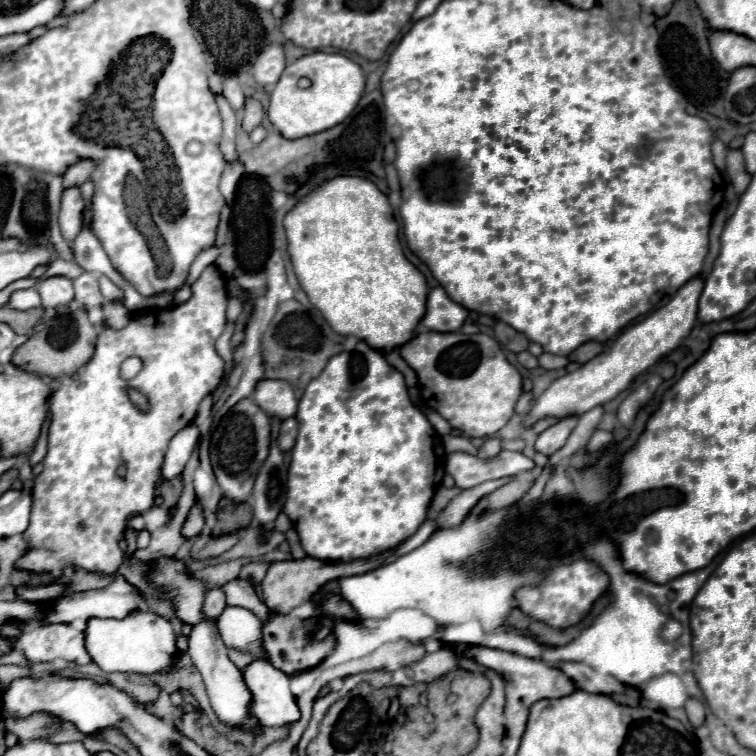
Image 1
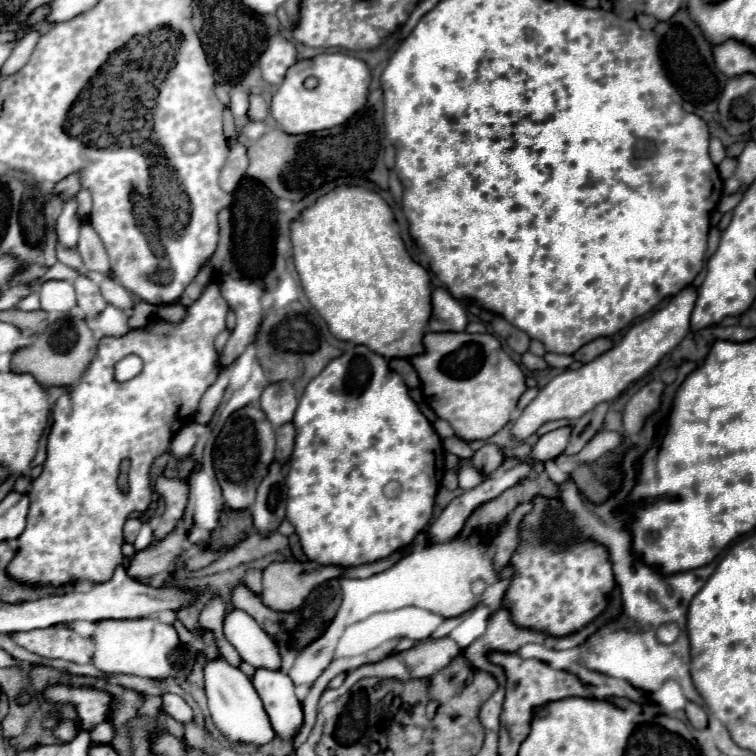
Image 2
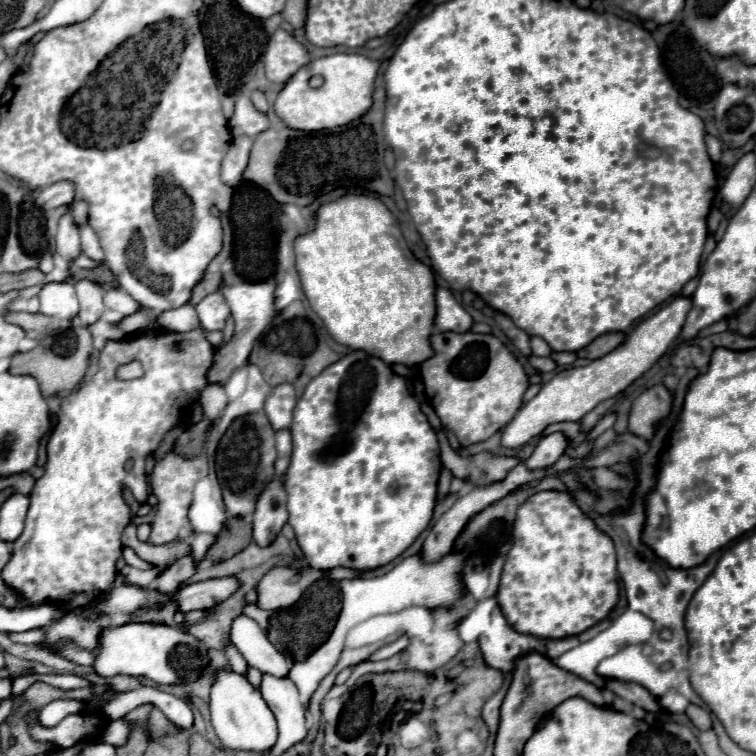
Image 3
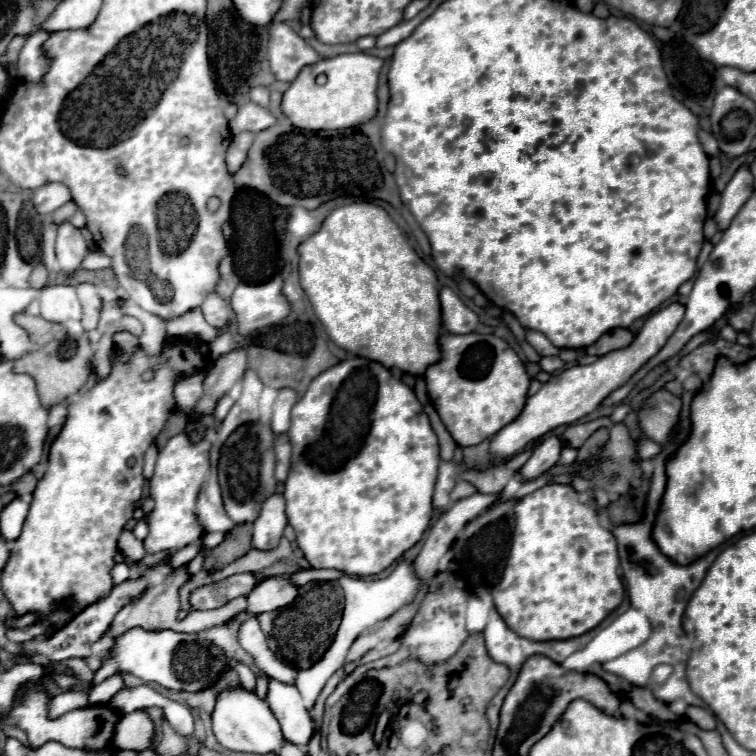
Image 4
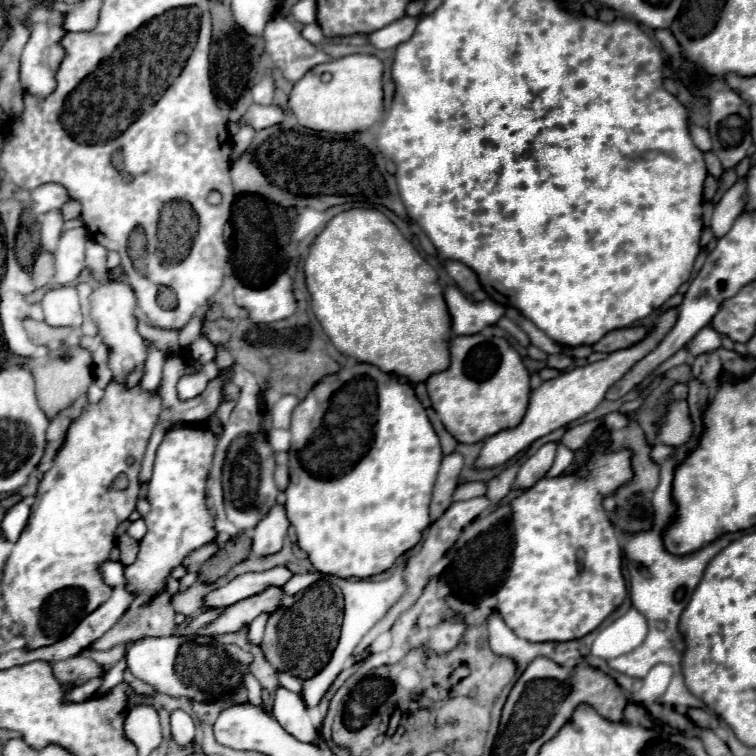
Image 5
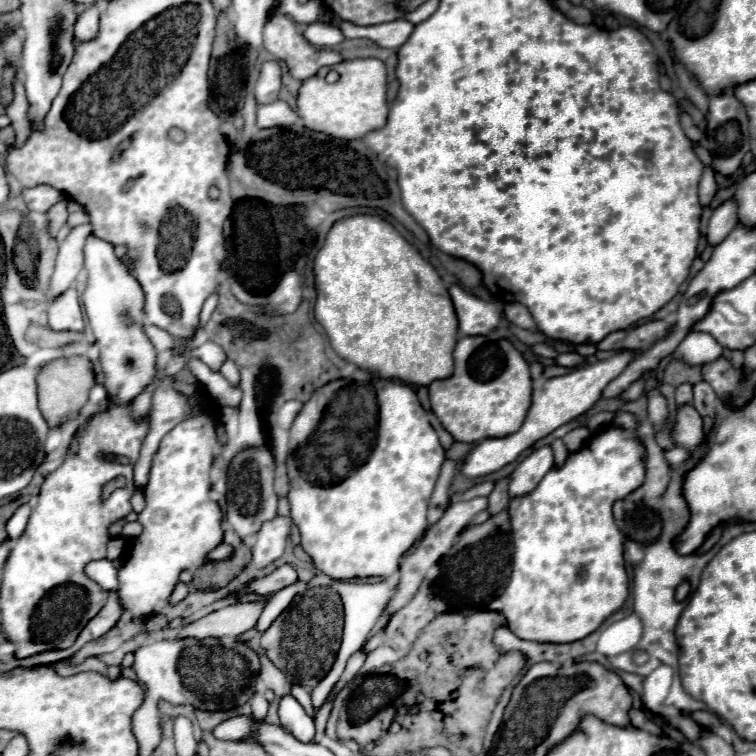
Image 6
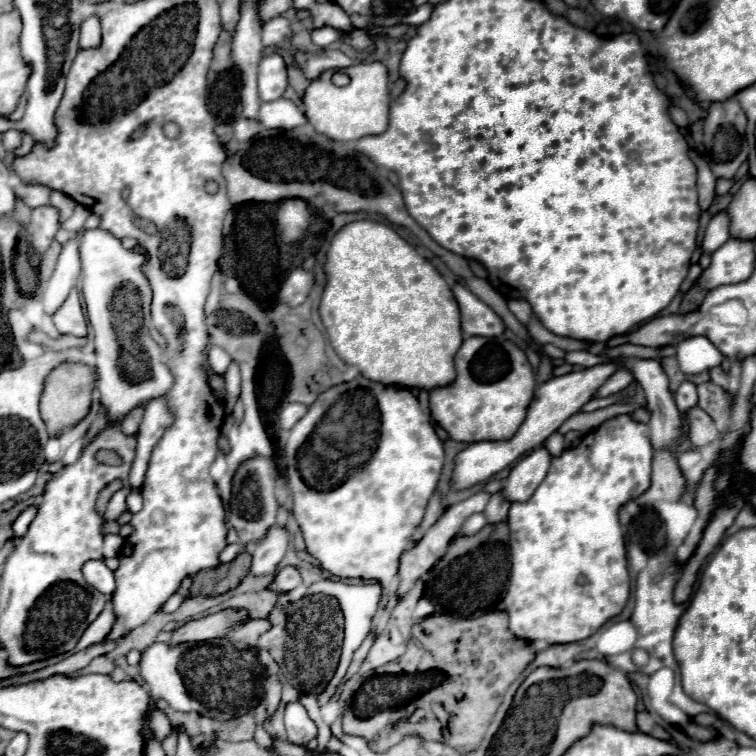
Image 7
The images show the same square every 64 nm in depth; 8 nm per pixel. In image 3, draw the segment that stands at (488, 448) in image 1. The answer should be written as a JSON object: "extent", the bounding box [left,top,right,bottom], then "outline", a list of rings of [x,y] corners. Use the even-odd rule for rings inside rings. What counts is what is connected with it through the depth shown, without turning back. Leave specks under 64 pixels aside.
{"extent":[422,404,522,488],"outline":[[[422,404],[422,412],[428,416],[432,428],[436,430],[438,434],[438,442],[440,442],[440,458],[442,458],[442,464],[452,470],[452,474],[456,478],[462,478],[466,482],[470,482],[472,486],[480,486],[484,488],[484,484],[494,484],[494,482],[500,482],[504,480],[504,476],[516,466],[520,464],[522,460],[520,458],[504,458],[504,456],[492,456],[492,454],[476,454],[476,456],[470,456],[470,458],[464,458],[460,454],[456,454],[452,448],[450,448],[450,442],[446,438],[446,434],[438,428],[442,428],[442,422],[440,418],[436,416],[434,408],[430,404]]]}

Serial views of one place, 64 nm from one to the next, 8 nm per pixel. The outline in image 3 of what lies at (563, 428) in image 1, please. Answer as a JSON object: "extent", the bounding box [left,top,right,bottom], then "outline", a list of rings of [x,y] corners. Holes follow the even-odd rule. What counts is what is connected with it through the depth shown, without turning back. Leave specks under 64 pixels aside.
{"extent":[524,432,568,470],"outline":[[[562,432],[544,436],[544,438],[540,440],[540,444],[534,448],[532,456],[530,456],[524,464],[526,464],[528,468],[532,468],[532,470],[550,468],[550,466],[554,466],[554,462],[564,454],[566,446],[568,446],[568,440],[564,438]]]}

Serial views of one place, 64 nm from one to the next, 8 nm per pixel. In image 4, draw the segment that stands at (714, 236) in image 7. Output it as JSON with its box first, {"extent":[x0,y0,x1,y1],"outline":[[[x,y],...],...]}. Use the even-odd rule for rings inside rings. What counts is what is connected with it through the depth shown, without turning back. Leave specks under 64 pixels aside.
{"extent":[714,166,754,230],"outline":[[[742,166],[734,178],[728,182],[726,190],[722,192],[722,200],[720,200],[720,208],[714,216],[714,222],[718,226],[718,230],[726,230],[728,224],[732,222],[732,218],[738,214],[738,210],[746,204],[746,200],[752,196],[754,188],[752,188],[752,174],[746,166]]]}

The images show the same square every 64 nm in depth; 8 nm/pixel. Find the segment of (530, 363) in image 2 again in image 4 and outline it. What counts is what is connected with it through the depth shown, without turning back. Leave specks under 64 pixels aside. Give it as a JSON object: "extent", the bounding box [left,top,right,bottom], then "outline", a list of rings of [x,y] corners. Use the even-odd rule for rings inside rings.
{"extent":[540,356,566,372],"outline":[[[546,356],[546,358],[540,360],[540,366],[542,366],[542,370],[546,370],[546,372],[556,372],[556,370],[564,368],[566,362],[560,360],[558,356]]]}

